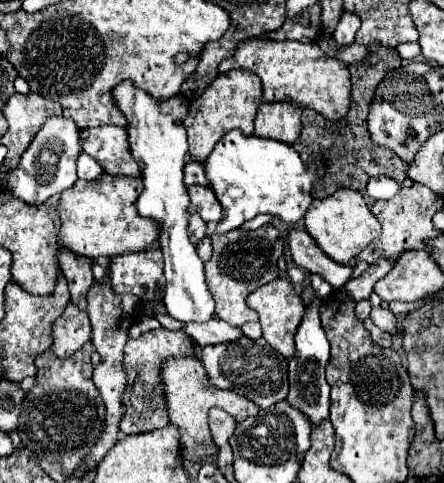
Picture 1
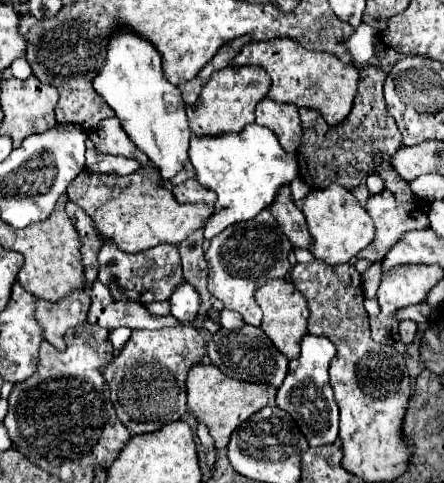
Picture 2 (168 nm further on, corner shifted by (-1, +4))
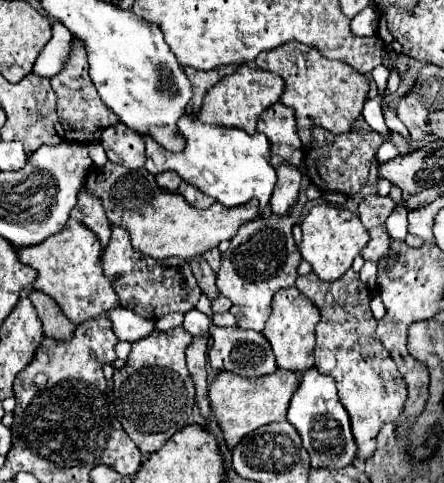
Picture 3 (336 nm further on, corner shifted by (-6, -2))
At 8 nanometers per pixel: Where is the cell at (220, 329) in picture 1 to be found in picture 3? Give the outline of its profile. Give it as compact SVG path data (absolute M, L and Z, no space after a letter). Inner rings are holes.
M117 308L111 314L107 312L107 318L113 320L115 336L119 340L125 340L125 342L137 342L153 330L153 320L145 320L145 318L137 316L131 310L125 310L125 308Z

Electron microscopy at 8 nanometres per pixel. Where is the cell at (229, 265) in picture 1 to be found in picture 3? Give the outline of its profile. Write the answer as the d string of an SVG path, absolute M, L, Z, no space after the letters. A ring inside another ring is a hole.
M305 160L299 166L303 174L303 186L299 192L299 200L291 208L287 216L275 216L271 214L269 218L259 218L249 224L245 224L237 236L231 240L229 250L223 254L221 270L217 274L217 288L223 296L231 300L231 314L237 318L237 326L243 330L257 330L261 332L271 316L271 300L273 294L281 288L291 288L295 286L297 280L297 266L301 262L297 244L293 240L291 228L293 224L299 222L301 210L307 204L307 188L311 184L307 170L305 170Z

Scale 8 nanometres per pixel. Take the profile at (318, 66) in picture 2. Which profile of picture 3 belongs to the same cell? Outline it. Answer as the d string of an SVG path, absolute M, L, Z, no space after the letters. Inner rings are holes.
M287 42L279 48L261 52L255 64L263 70L277 72L279 76L283 76L285 92L281 96L281 102L285 106L291 106L297 114L297 128L305 152L311 148L311 140L313 140L311 128L321 126L333 134L343 134L349 132L353 122L361 116L363 104L369 94L367 76L357 72L349 64L321 56L317 48L311 48L301 42Z

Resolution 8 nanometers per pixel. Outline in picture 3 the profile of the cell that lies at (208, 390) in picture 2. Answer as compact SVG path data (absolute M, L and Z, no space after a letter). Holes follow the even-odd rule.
M277 370L269 376L259 376L259 378L243 378L231 372L221 372L219 376L215 376L215 380L209 386L209 400L217 416L219 428L223 430L227 446L233 448L243 436L265 424L283 422L287 416L291 396L299 386L299 380L301 374L289 370Z

